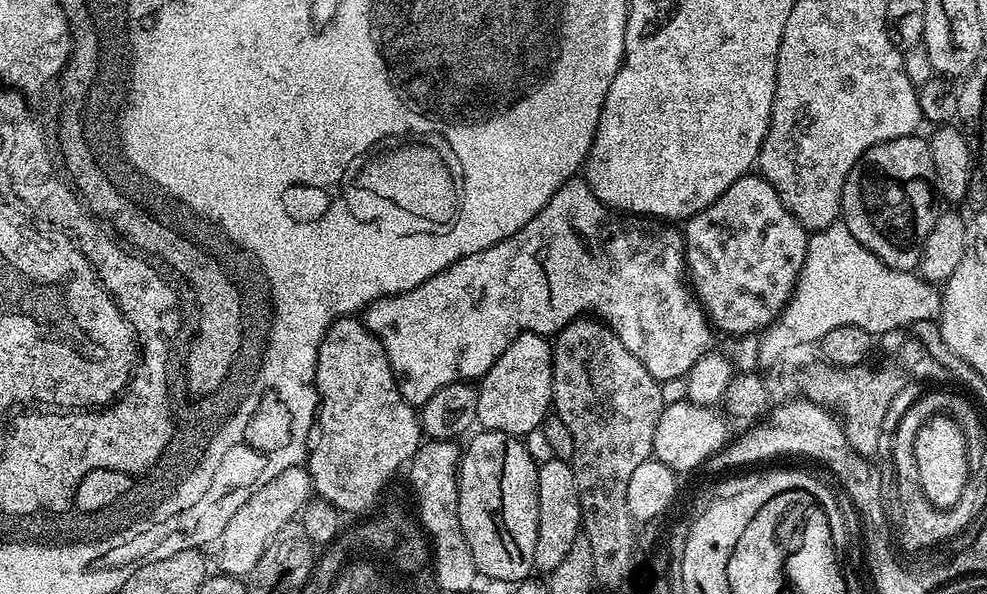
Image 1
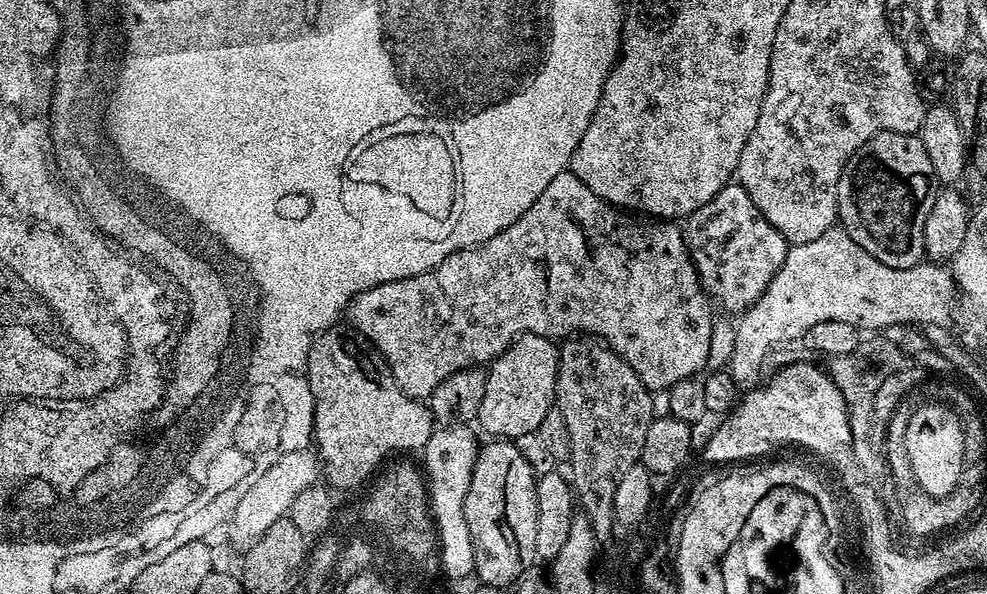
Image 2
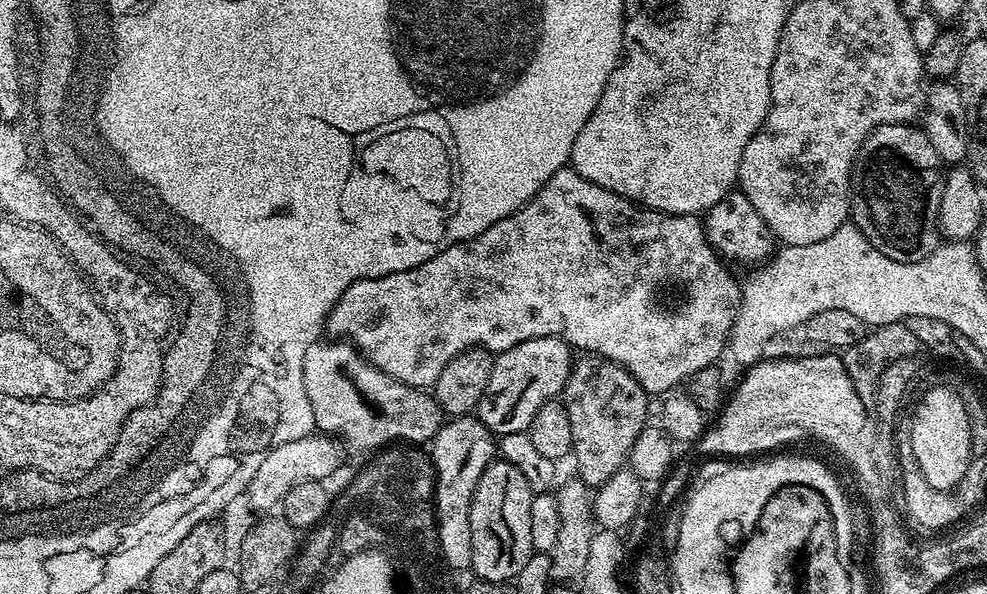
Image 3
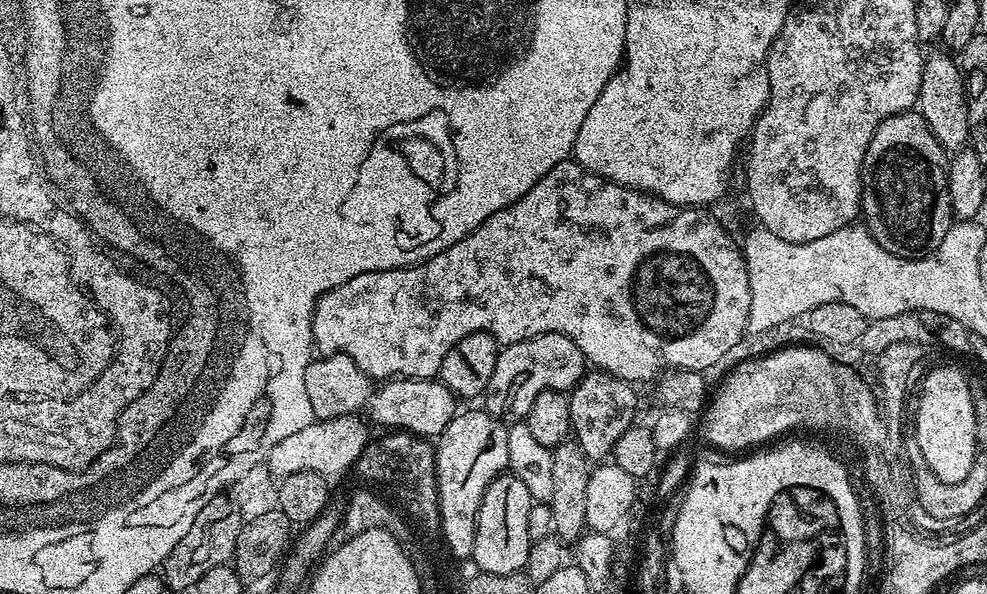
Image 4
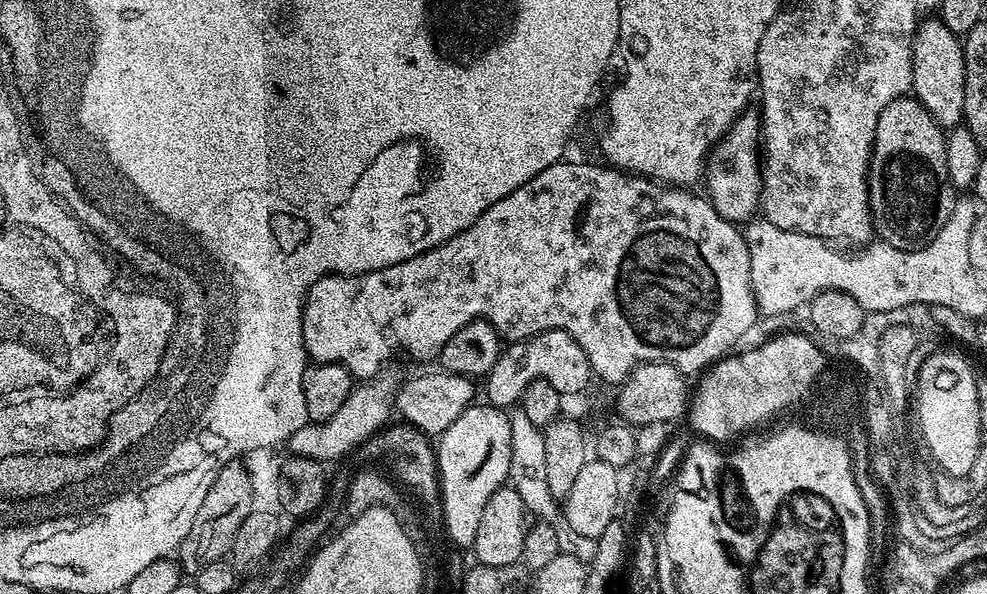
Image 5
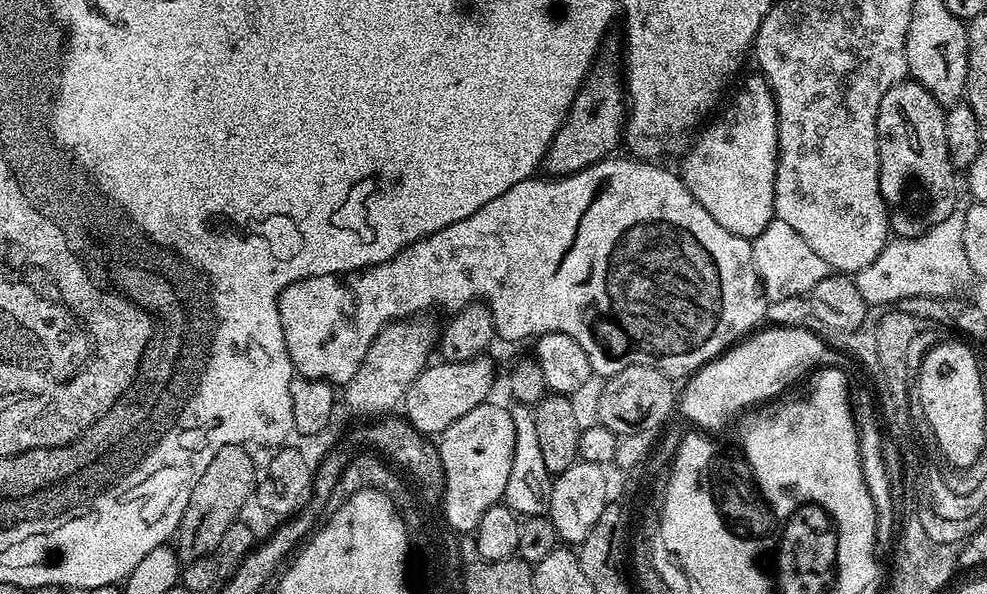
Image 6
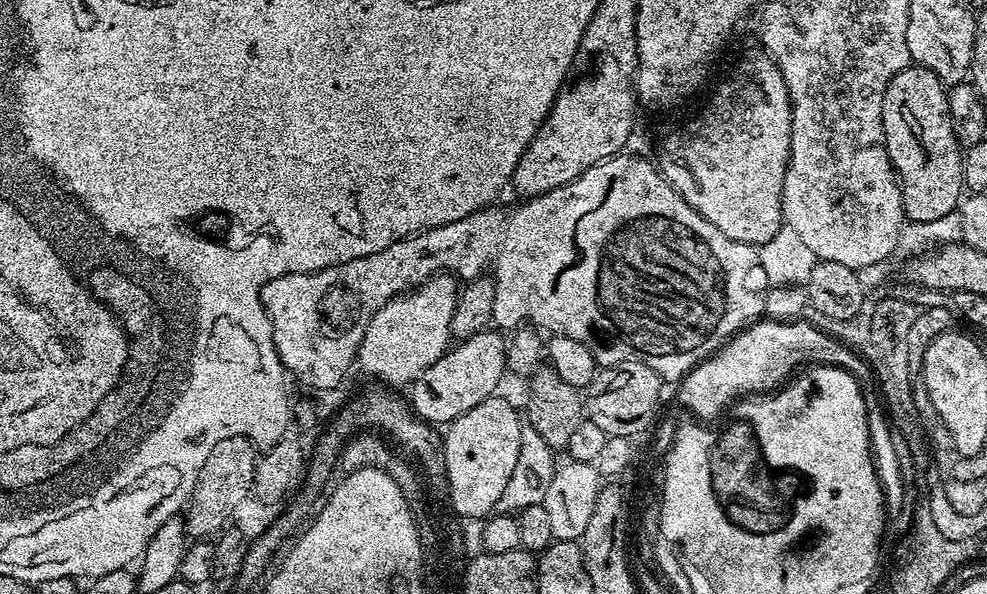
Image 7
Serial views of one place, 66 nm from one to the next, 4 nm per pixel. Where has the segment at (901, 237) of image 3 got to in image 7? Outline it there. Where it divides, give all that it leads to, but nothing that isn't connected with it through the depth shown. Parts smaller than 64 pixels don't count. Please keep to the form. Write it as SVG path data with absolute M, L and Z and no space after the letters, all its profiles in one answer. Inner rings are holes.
M909 66L894 74L882 98L882 130L888 157L896 171L896 179L900 182L905 217L912 224L921 224L953 215L965 191L964 158L960 143L954 138L954 126L950 122L948 88L940 81L938 74L919 66Z

